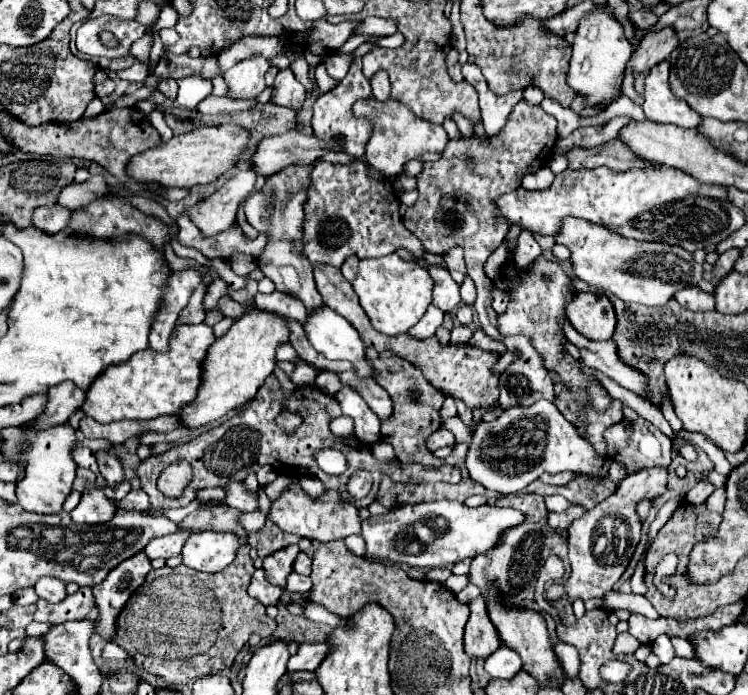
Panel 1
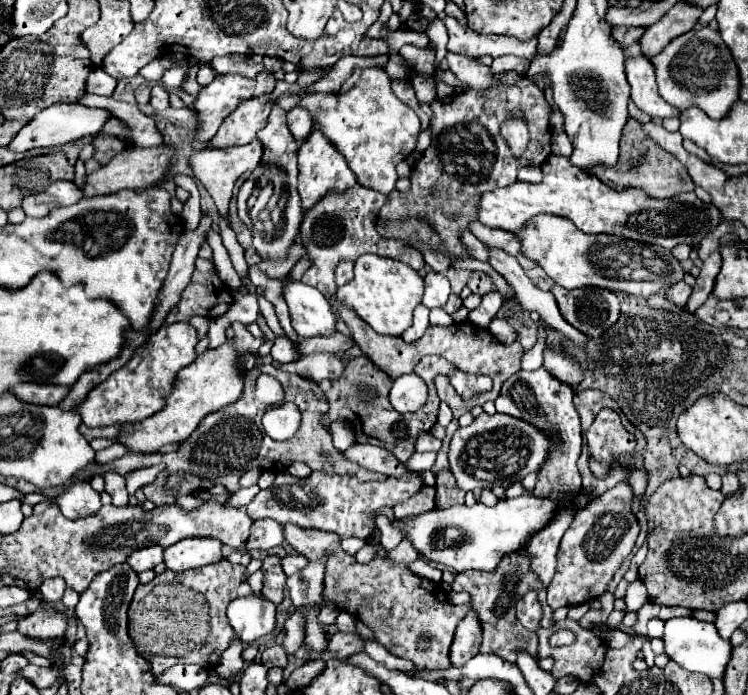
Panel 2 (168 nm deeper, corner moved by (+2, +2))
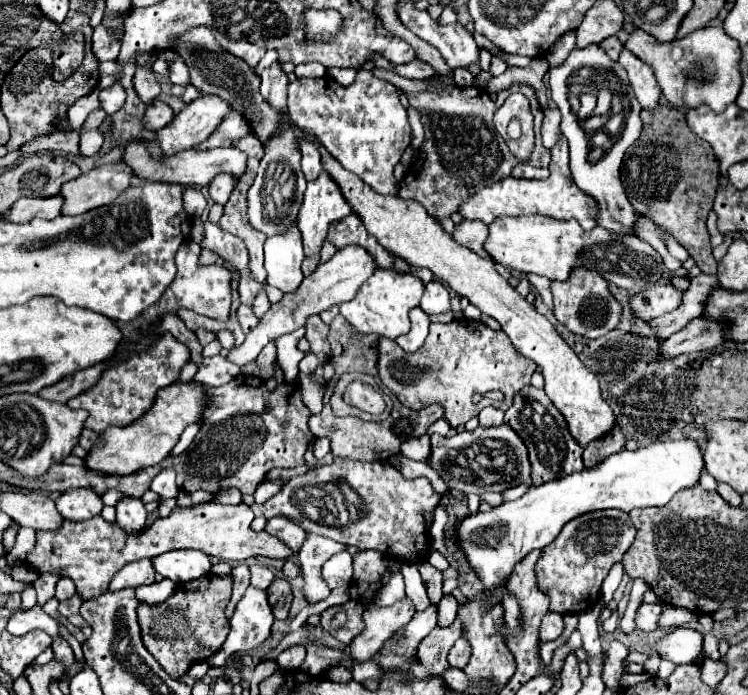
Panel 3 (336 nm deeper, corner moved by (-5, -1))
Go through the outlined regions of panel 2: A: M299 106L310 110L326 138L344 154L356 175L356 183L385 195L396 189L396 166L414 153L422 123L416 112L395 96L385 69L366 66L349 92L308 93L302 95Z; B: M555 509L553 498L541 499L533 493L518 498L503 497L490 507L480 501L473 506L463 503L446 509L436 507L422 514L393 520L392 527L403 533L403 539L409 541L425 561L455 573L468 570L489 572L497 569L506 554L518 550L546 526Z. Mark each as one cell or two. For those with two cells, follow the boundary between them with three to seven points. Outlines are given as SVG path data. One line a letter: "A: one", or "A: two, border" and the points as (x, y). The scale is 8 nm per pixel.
A: one
B: one

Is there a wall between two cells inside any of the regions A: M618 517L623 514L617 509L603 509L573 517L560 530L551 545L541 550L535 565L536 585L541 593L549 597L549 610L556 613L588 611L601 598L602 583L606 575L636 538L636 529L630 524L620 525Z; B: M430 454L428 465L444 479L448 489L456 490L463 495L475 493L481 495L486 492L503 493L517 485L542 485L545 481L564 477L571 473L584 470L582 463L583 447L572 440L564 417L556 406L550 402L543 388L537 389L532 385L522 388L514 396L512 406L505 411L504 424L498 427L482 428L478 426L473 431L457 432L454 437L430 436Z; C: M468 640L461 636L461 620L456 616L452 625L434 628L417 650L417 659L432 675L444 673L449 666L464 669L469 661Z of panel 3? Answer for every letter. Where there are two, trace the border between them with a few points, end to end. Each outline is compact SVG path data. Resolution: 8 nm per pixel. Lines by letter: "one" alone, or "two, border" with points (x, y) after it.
A: one
B: two, border (504, 424), (507, 424), (516, 433), (527, 450), (531, 484)
C: two, border (460, 635), (447, 653), (446, 658), (449, 665)

